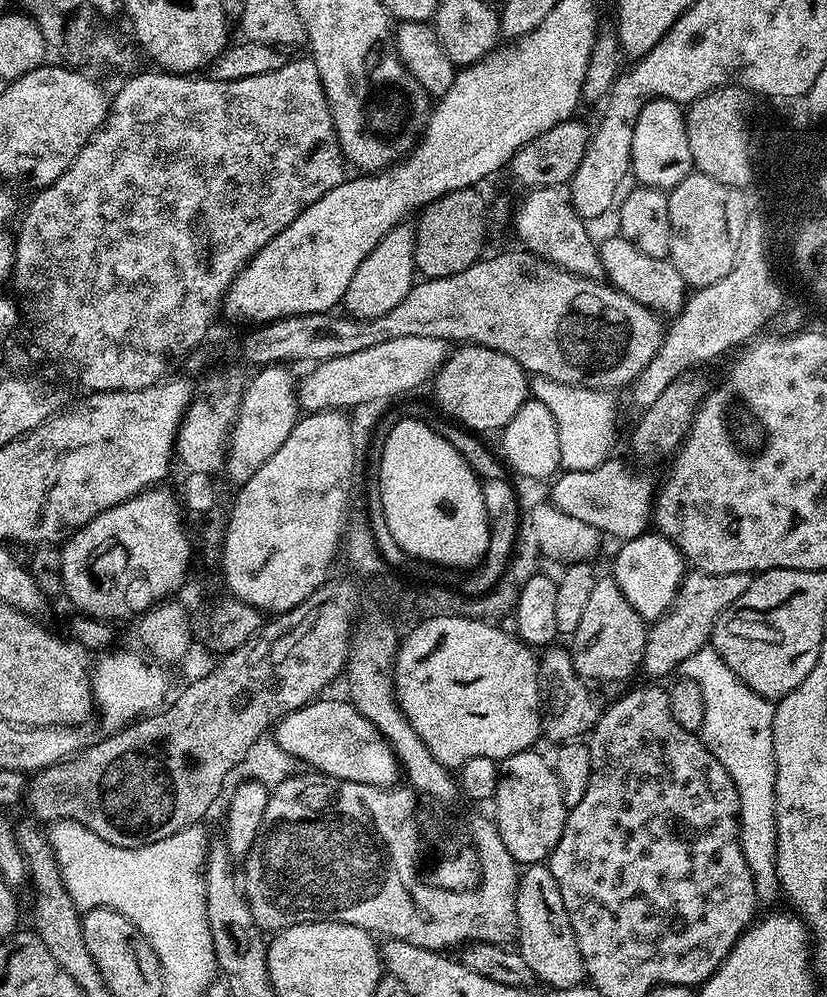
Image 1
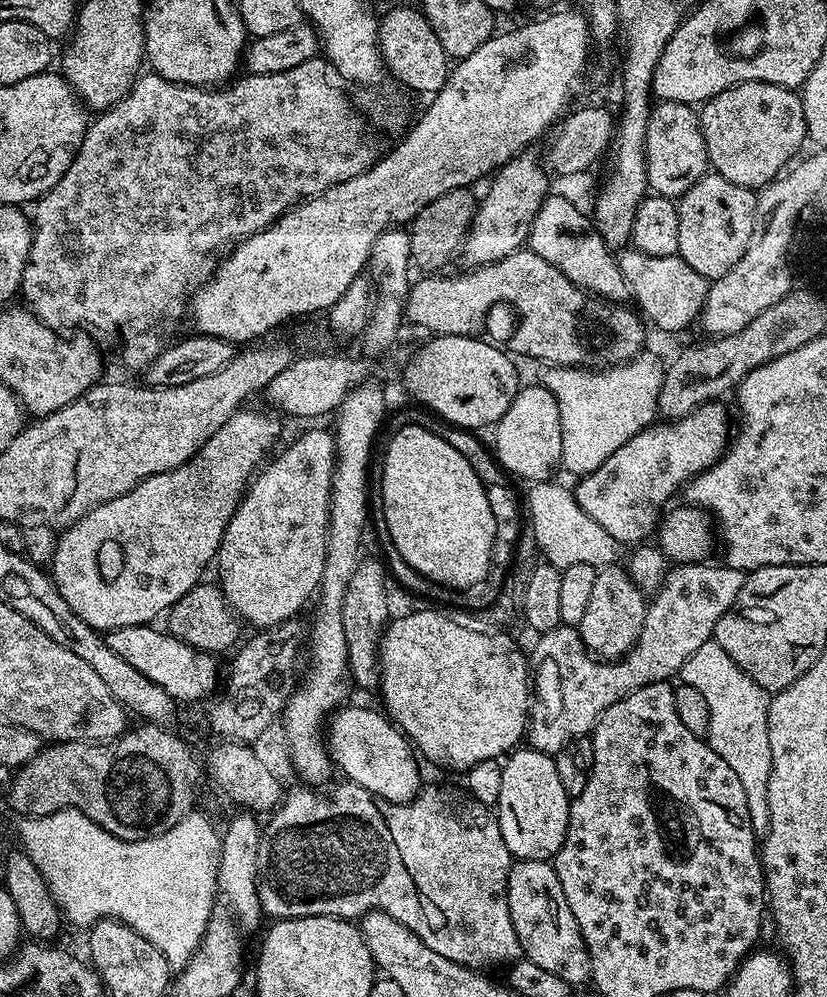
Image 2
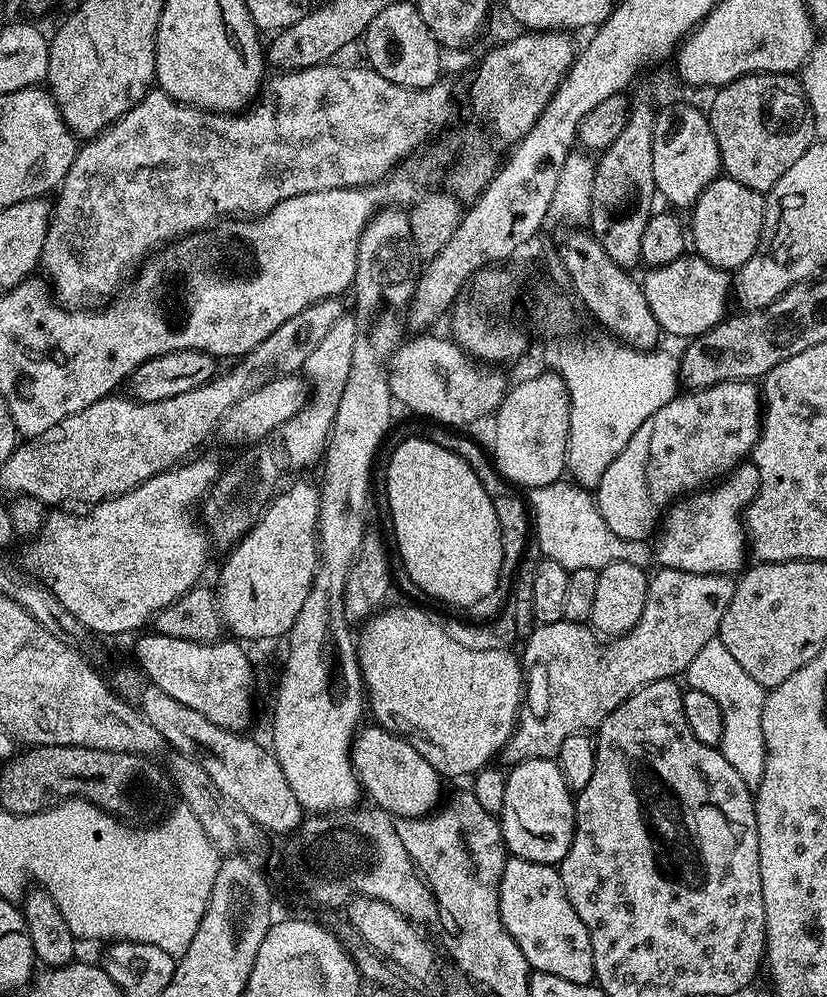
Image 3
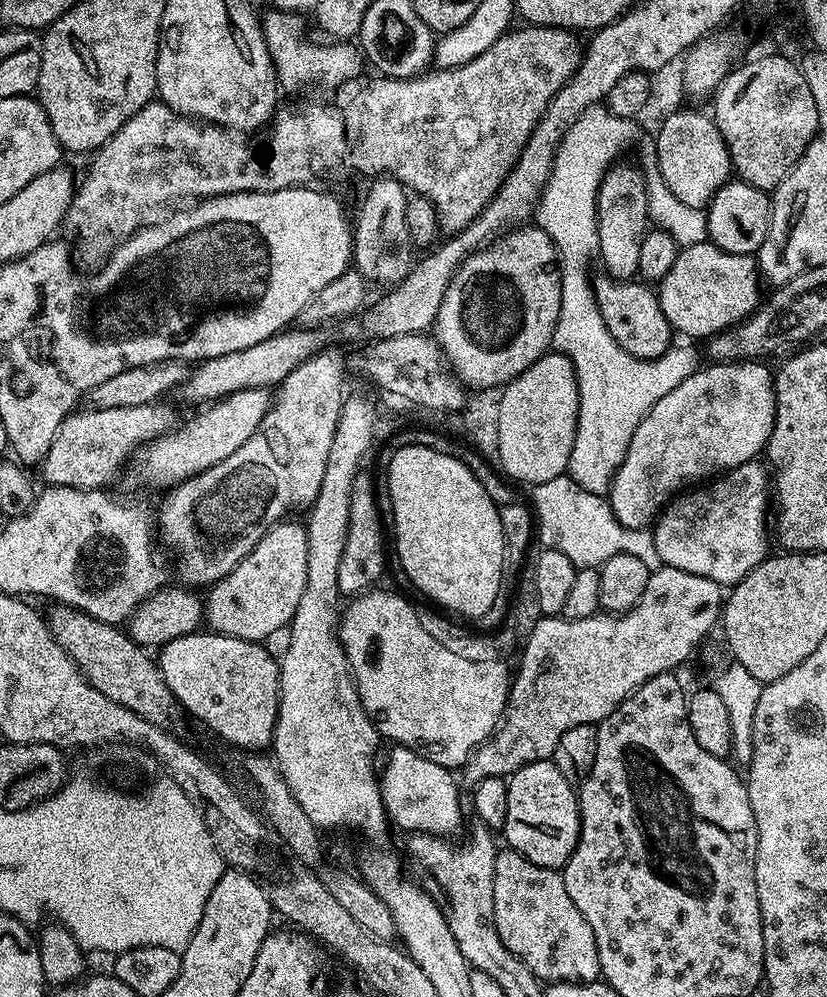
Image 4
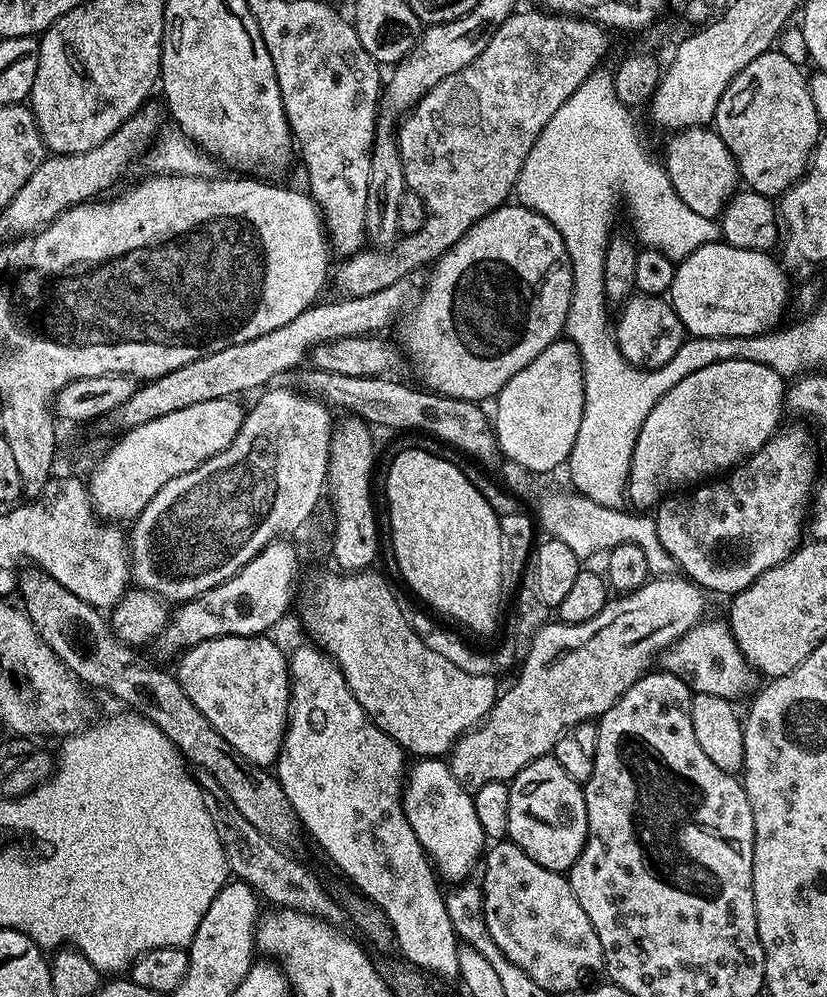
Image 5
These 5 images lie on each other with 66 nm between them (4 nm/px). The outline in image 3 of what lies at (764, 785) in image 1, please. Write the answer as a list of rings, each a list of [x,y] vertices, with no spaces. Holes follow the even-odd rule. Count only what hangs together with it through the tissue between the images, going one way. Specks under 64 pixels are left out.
[[[719,638],[706,642],[706,646],[698,650],[694,662],[690,662],[686,679],[688,688],[702,690],[702,694],[710,694],[710,698],[718,702],[718,710],[722,710],[722,738],[718,745],[720,752],[726,758],[726,762],[730,762],[730,766],[738,770],[742,782],[746,782],[748,788],[755,790],[762,782],[768,757],[766,742],[762,738],[762,710],[766,689],[754,682],[754,678],[750,678],[746,670],[742,670],[734,654],[726,650]]]

